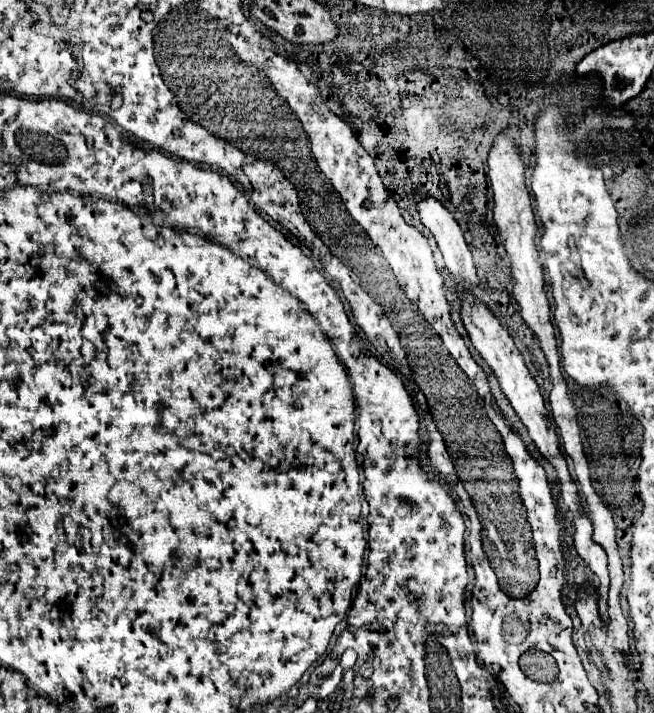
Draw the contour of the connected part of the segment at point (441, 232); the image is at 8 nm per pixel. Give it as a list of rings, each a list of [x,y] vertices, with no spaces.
[[[425,197],[417,203],[421,223],[431,231],[437,241],[437,247],[443,253],[445,267],[459,277],[465,277],[469,283],[479,283],[475,275],[473,255],[469,245],[463,239],[463,231],[453,215],[437,201],[435,197]]]

